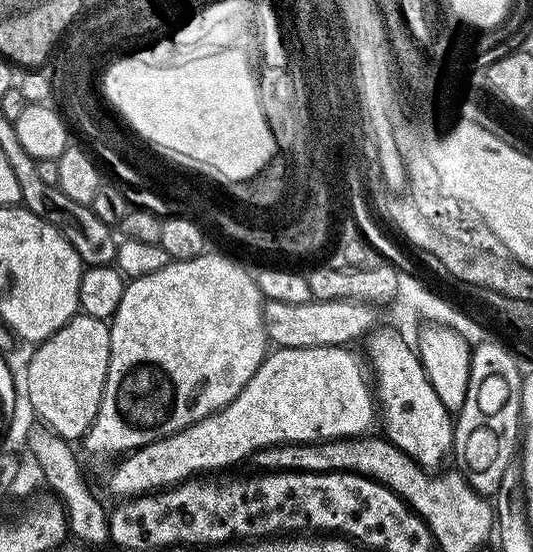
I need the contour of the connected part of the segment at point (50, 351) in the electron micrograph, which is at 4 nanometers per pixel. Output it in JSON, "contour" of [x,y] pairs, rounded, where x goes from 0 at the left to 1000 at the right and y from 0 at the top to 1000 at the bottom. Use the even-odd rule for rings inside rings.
{"contour":[[[143,571],[124,582],[99,609],[64,627],[66,641],[51,661],[47,696],[54,708],[54,725],[62,734],[68,757],[109,792],[131,803],[146,801],[163,790],[163,775],[182,752],[182,737],[189,737],[189,723],[197,708],[197,687],[205,672],[205,643],[208,641],[208,591],[201,582],[174,578],[161,571]]]}

